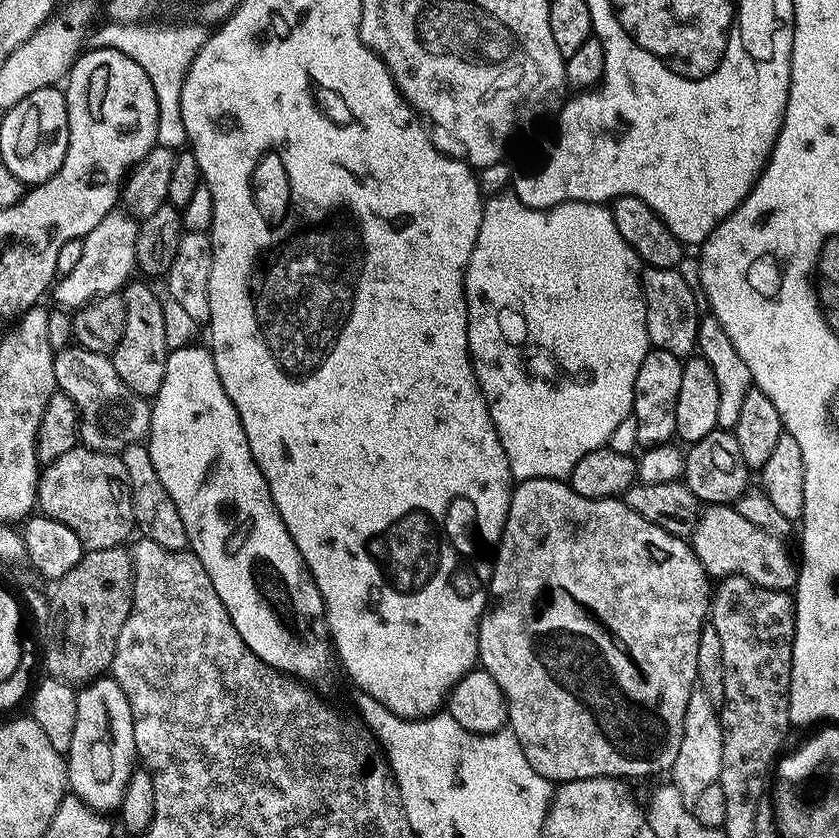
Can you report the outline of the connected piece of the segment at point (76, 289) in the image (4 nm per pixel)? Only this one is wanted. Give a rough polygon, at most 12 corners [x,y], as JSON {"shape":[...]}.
{"shape":[[114,210],[55,281],[75,310],[120,292],[137,271],[137,217]]}

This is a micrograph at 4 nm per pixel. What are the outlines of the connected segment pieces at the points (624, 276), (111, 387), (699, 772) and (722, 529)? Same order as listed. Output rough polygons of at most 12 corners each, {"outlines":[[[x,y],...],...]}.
{"outlines":[[[485,199],[468,352],[513,481],[571,477],[650,347],[611,207]],[[59,349],[54,378],[79,439],[118,454],[147,437],[151,403],[108,356]],[[693,691],[670,783],[690,806],[719,781],[717,705]],[[739,507],[699,513],[690,543],[709,577],[795,589],[779,535]]]}

